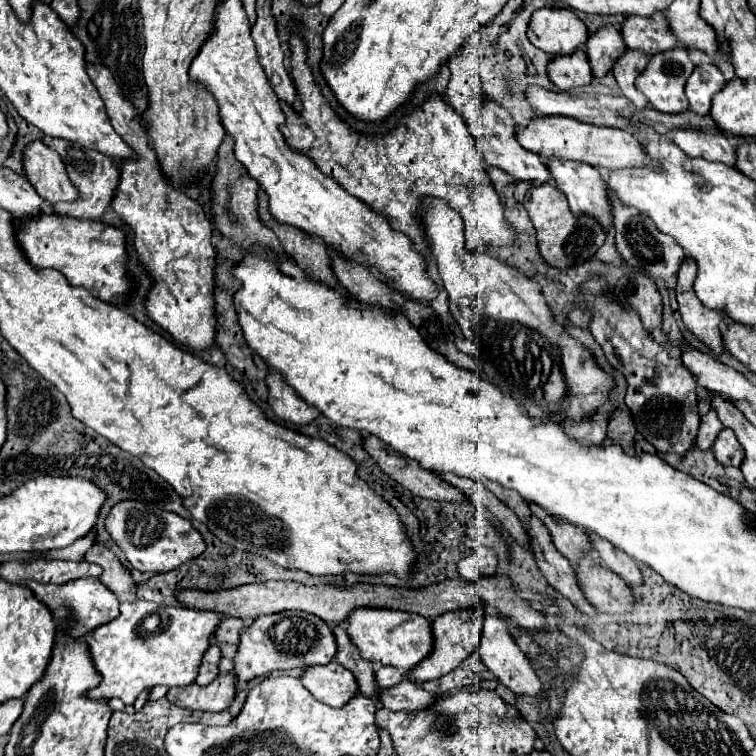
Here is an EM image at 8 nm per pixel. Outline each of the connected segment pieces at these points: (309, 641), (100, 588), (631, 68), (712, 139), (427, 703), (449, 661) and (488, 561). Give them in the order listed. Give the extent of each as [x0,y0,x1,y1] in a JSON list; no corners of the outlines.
[[234,610,336,682],[22,580,118,638],[614,50,648,108],[672,132,736,166],[380,680,436,712],[410,608,484,682],[458,550,496,580]]

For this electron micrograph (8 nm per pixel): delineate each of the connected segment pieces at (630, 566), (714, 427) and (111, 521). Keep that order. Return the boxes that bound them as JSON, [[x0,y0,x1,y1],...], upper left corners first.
[[586,530,640,586],[694,410,724,450],[106,500,206,572]]

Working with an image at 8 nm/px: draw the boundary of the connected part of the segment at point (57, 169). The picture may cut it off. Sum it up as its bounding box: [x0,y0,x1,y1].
[22,140,76,204]

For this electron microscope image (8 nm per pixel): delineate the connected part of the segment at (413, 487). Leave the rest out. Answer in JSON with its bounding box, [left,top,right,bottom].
[362,434,468,502]

